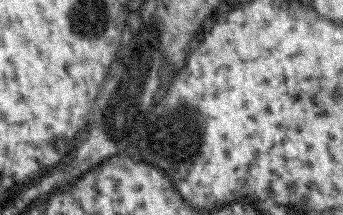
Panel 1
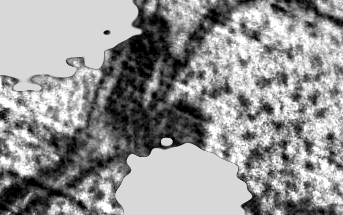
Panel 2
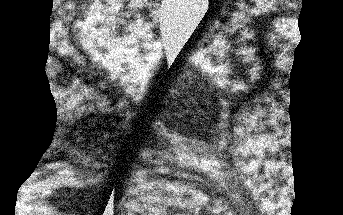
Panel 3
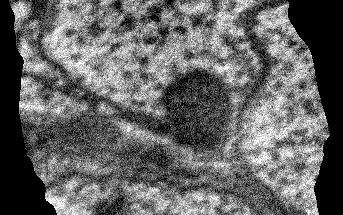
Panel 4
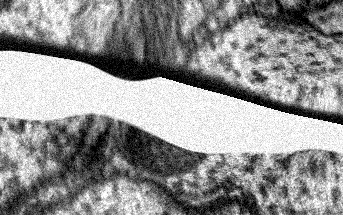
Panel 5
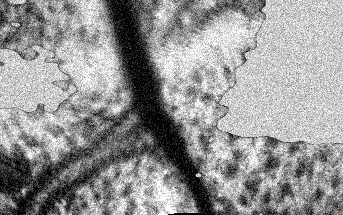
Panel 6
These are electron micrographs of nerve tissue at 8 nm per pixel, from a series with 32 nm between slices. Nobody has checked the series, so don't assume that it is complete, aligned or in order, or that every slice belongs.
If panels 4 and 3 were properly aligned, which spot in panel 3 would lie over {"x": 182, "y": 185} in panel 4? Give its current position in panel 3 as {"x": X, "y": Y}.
{"x": 154, "y": 171}

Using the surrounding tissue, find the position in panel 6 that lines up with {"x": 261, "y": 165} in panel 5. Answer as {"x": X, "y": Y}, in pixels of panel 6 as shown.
{"x": 246, "y": 166}

